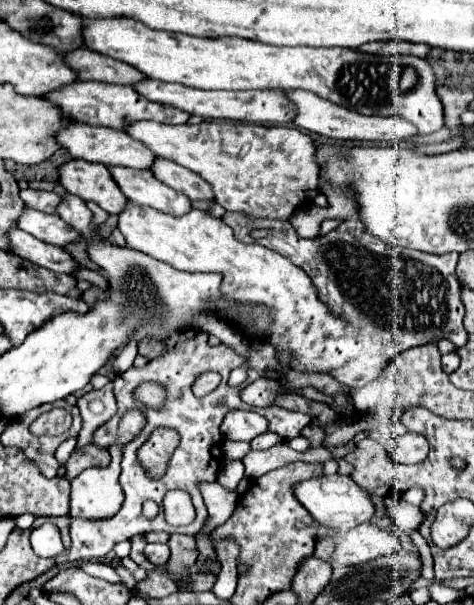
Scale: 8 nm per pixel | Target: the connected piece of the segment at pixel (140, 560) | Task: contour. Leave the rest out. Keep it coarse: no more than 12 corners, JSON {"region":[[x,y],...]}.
{"region":[[136,535],[130,539],[132,551],[130,557],[142,565],[144,569],[150,569],[148,561],[142,557],[146,541],[144,535]]}

